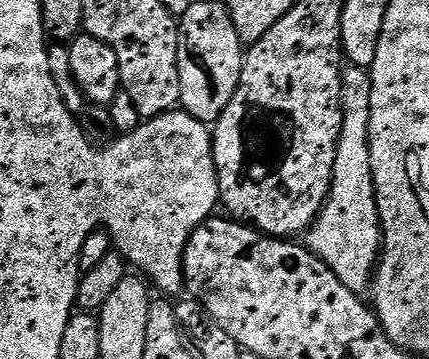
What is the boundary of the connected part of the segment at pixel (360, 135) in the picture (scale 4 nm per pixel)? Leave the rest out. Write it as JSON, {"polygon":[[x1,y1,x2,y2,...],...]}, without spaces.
{"polygon":[[349,68,343,74,343,101,345,119,341,139,337,145,337,159,333,169,333,187,325,207,316,222,307,231,308,250,321,258,355,292,364,295,370,289,381,257,381,217,377,211,377,193,371,168,369,125,371,124,371,88,373,79,369,70]]}

